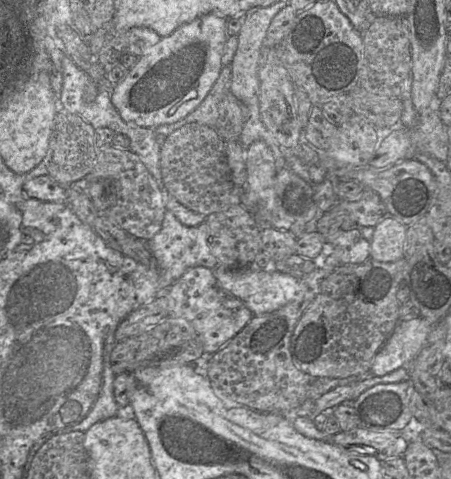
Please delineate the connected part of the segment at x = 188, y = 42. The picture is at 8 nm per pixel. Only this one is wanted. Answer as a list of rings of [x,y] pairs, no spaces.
[[[216,13],[204,14],[179,26],[149,48],[138,58],[134,67],[128,70],[125,78],[110,90],[111,102],[121,118],[127,123],[154,129],[159,125],[173,124],[197,108],[218,79],[223,67],[221,57],[228,37],[225,26],[225,17]]]

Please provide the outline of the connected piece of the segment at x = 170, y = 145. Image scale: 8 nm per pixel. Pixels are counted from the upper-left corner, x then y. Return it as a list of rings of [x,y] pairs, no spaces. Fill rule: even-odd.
[[[187,123],[168,135],[160,146],[160,170],[169,193],[193,212],[207,217],[241,204],[242,188],[231,180],[226,141],[211,126]]]

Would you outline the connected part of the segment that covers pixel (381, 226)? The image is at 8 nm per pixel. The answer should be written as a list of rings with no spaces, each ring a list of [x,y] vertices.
[[[387,217],[374,227],[370,241],[370,259],[395,262],[403,259],[407,226],[394,217]]]

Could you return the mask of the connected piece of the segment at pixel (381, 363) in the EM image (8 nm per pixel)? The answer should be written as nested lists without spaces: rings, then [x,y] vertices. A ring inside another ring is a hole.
[[[420,317],[400,321],[375,356],[370,368],[371,375],[384,376],[413,363],[433,326]]]

